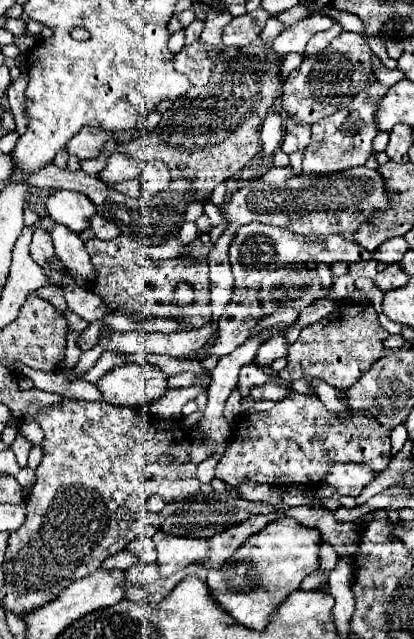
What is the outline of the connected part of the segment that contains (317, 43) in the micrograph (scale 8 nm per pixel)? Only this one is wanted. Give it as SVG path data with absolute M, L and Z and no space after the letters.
M333 22L333 26L329 28L329 30L325 30L325 32L317 32L309 42L307 42L307 48L305 48L305 54L309 56L309 54L317 54L317 52L321 52L335 36L339 36L343 32L343 26L339 24L339 22Z

